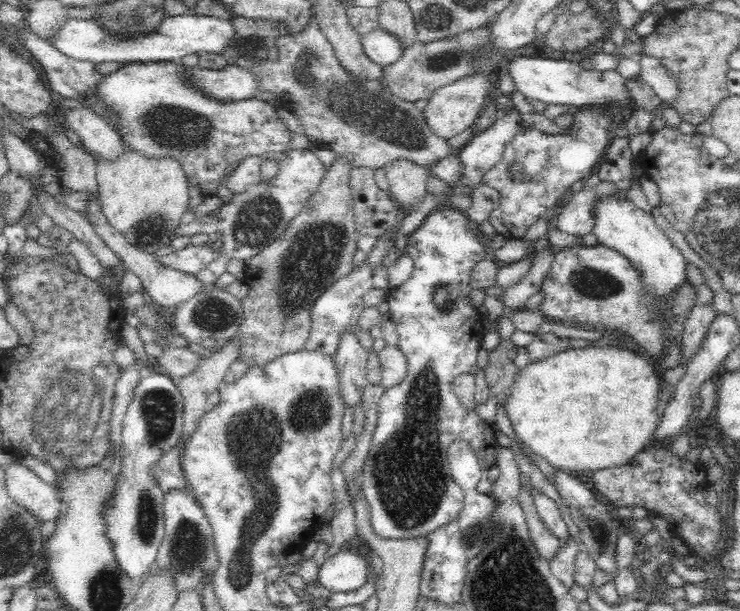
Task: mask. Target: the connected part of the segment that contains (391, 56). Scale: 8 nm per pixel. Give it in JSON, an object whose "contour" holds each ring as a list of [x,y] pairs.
{"contour":[[[378,28],[361,38],[365,56],[379,66],[387,66],[402,57],[405,46],[390,32]]]}

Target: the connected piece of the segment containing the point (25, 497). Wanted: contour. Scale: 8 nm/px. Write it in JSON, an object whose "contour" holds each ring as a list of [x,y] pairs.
{"contour":[[[20,461],[8,463],[4,476],[10,497],[38,521],[56,521],[62,516],[62,503],[57,489],[42,481]]]}

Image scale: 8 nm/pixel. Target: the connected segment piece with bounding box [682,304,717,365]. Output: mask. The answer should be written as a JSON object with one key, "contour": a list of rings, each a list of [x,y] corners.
{"contour":[[[713,304],[694,306],[690,312],[690,317],[684,322],[684,332],[682,332],[682,359],[686,364],[697,353],[696,349],[706,336],[706,331],[710,323],[716,318],[717,313]]]}

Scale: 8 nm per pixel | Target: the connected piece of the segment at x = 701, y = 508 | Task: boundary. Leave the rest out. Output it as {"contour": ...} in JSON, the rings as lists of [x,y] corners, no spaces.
{"contour":[[[672,440],[650,443],[632,462],[591,471],[585,481],[617,507],[642,507],[648,514],[657,514],[667,523],[674,536],[684,539],[699,563],[711,555],[721,538],[722,516],[719,510],[704,499],[709,487],[706,471],[700,463],[678,457],[672,450]]]}

